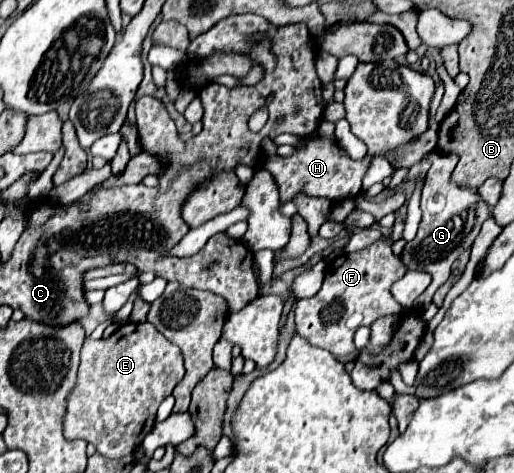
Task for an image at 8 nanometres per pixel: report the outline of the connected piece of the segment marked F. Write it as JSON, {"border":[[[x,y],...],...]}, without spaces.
{"border":[[[397,214],[397,222],[389,238],[377,240],[375,244],[359,252],[341,254],[339,258],[327,264],[321,290],[315,296],[297,302],[295,322],[299,336],[307,338],[311,346],[329,350],[335,356],[345,356],[355,352],[353,334],[359,326],[373,324],[377,318],[381,318],[381,314],[401,312],[401,306],[391,296],[389,288],[393,286],[393,282],[397,282],[397,278],[401,278],[407,272],[405,264],[391,250],[393,242],[403,238],[403,228],[405,228],[405,216]]]}

